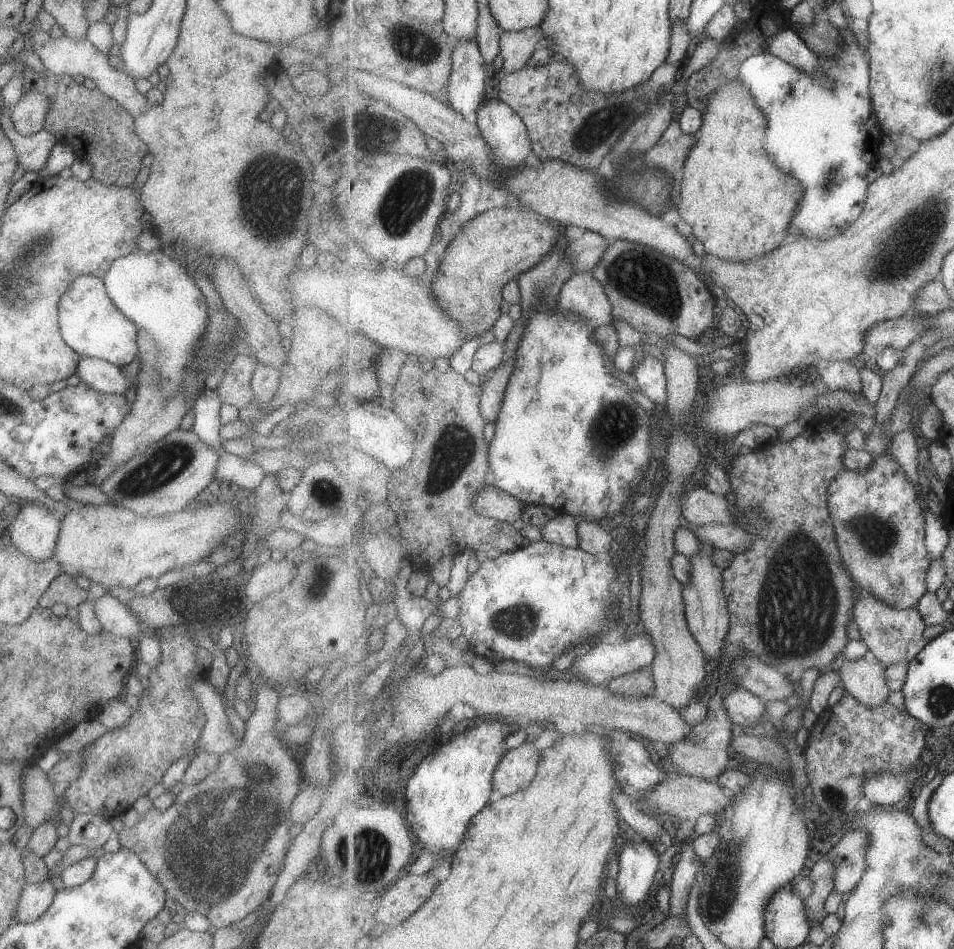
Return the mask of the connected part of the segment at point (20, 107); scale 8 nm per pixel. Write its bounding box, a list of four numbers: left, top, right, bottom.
[10,91,49,137]

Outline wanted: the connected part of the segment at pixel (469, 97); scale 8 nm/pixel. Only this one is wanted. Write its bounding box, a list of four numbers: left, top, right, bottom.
[449,41,490,117]

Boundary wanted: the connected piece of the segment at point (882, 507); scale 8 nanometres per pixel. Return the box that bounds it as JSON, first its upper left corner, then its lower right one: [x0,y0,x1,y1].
[829,454,935,610]

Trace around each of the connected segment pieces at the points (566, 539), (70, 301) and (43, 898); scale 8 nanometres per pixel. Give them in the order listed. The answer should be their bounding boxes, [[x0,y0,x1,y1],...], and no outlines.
[[542,512,581,547],[60,275,139,367],[15,880,57,923]]

